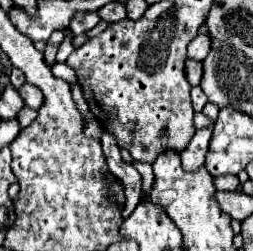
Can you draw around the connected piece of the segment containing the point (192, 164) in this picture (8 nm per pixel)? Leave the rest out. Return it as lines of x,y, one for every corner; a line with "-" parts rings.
212,126
196,130
194,138
190,140
190,144
186,146
186,150
182,150
182,168
184,170
196,170
204,164
204,156
208,152
208,144
212,138

